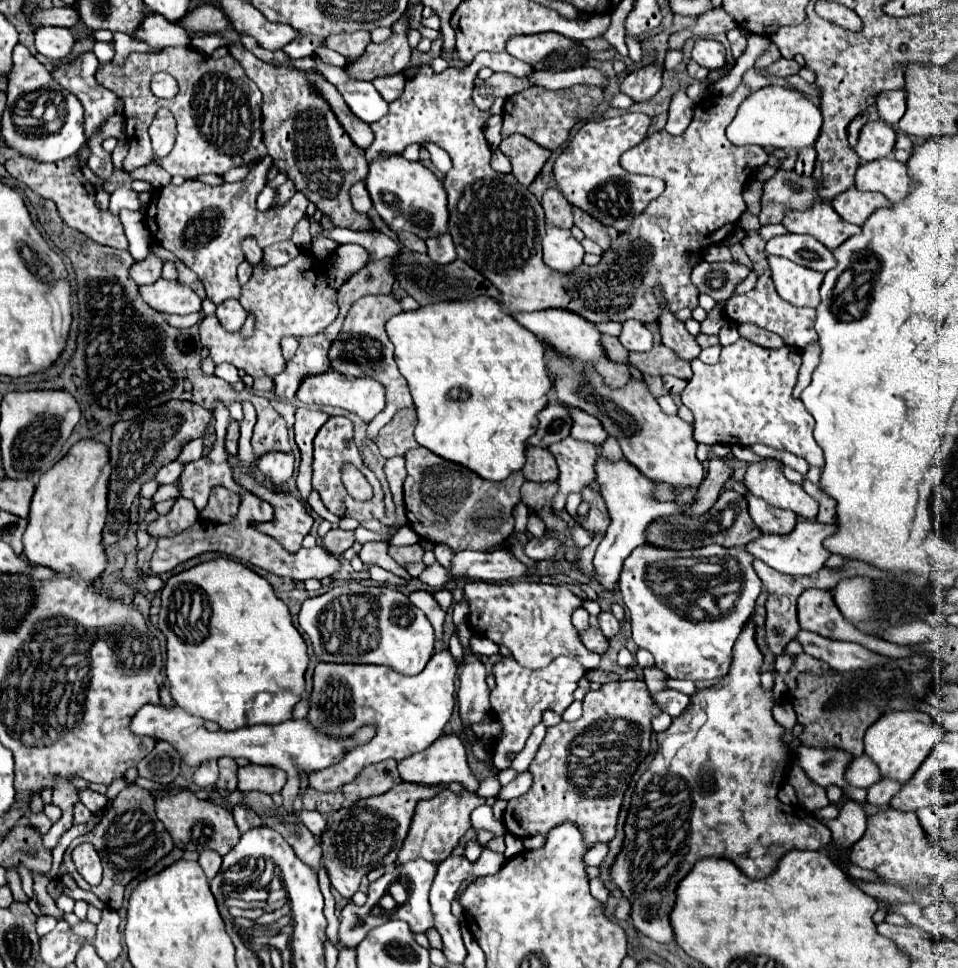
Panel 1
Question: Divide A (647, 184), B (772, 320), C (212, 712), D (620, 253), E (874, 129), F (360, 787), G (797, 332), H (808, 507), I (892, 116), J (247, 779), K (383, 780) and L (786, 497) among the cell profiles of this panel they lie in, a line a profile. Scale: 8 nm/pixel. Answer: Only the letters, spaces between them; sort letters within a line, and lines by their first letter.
A
B G
C
D
E
F K
H L
I
J

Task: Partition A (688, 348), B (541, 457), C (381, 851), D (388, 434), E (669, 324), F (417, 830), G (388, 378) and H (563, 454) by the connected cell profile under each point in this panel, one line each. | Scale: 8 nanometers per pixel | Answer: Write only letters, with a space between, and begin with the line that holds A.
A E
B
C
D
F
G
H

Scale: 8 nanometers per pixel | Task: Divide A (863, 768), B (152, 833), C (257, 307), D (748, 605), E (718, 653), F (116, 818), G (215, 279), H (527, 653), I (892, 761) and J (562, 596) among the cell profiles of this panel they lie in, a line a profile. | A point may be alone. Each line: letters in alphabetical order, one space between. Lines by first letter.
A
B F
C
D E
G
H J
I

